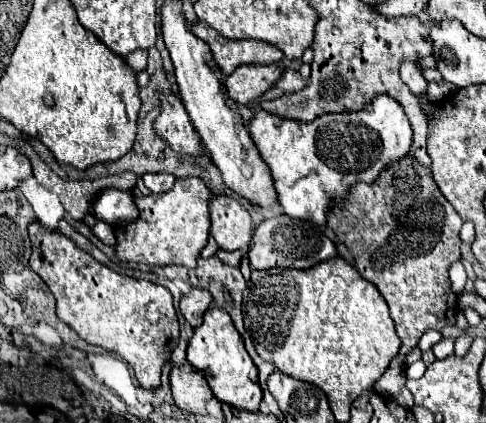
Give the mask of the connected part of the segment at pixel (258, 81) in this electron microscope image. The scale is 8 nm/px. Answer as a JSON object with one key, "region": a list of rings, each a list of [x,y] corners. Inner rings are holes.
{"region":[[[240,65],[232,75],[224,77],[224,85],[232,101],[248,105],[276,83],[280,71],[280,65]]]}

